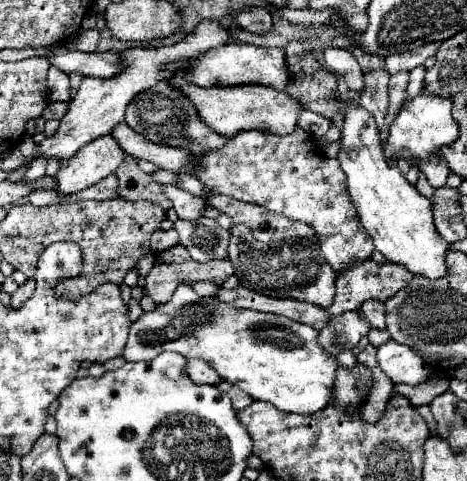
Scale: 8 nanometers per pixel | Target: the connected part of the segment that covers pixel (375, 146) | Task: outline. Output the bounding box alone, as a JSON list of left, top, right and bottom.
[336,100,448,278]

